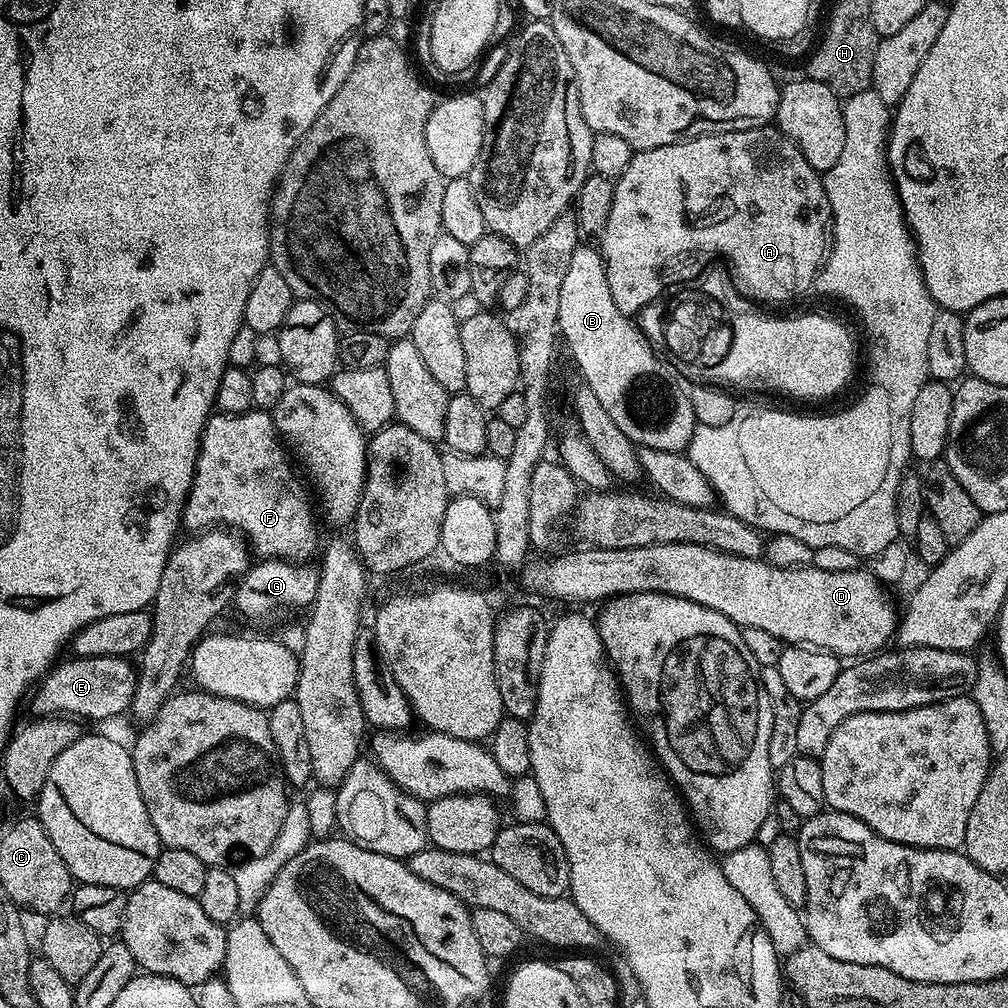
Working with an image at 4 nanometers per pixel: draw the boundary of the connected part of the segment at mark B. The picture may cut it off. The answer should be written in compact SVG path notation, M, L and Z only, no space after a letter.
M576 247L570 257L559 295L558 322L563 347L568 347L584 375L583 383L594 390L618 430L640 448L684 452L698 426L688 392L680 389L681 381L653 352L643 331L614 306L610 282L606 282L606 266L595 247Z

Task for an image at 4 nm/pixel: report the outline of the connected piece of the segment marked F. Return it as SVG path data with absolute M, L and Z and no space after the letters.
M253 410L251 412L243 412L242 414L226 414L217 411L209 416L204 433L200 439L200 453L198 454L198 462L194 470L194 482L190 486L190 494L184 503L184 514L182 524L185 529L189 528L189 533L196 534L201 530L211 529L213 526L227 526L229 529L235 530L239 535L243 536L245 541L250 545L253 553L257 552L260 558L275 558L278 560L290 560L293 562L308 562L317 555L318 544L316 548L316 520L312 517L312 508L314 512L314 504L304 497L304 488L296 481L296 476L292 473L293 461L288 461L289 453L286 451L285 445L282 443L282 437L276 431L276 423L272 421L272 413L268 410Z

